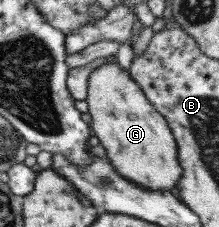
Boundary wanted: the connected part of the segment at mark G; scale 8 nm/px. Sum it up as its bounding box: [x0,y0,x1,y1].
[88,62,182,191]

